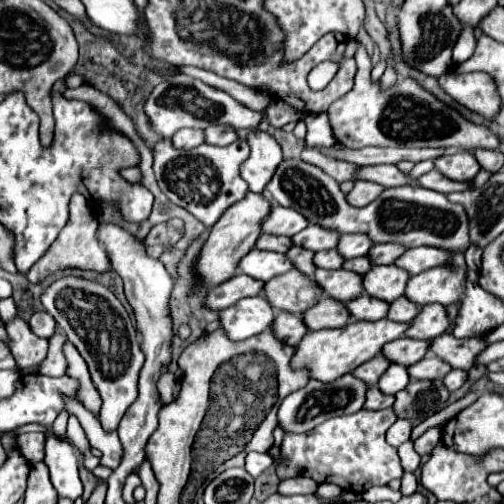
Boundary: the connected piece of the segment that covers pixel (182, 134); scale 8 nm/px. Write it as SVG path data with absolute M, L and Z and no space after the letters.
M179 130L171 136L171 142L175 148L183 148L183 150L191 150L195 146L203 144L203 130Z

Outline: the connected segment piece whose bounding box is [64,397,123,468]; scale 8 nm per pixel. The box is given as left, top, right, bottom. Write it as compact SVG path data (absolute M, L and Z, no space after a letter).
M67 397L64 399L69 404L67 406L67 412L73 412L77 416L77 420L81 422L81 426L83 426L87 438L89 438L91 448L101 450L101 454L103 454L101 464L107 466L107 468L115 468L119 464L119 458L123 456L121 442L119 442L117 434L103 430L101 424L99 424L99 420L89 410L85 410L81 402L71 400Z

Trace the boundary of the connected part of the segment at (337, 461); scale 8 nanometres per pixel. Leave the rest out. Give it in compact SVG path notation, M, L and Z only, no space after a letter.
M359 410L349 416L339 416L323 422L307 434L285 434L281 442L281 462L275 466L281 480L307 476L317 484L329 482L355 494L363 494L371 486L385 486L393 478L403 476L397 448L385 442L385 432L395 422L395 412L387 410Z

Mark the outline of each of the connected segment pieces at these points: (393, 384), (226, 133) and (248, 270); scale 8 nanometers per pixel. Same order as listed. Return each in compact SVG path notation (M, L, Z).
M391 364L385 374L379 378L379 390L383 394L397 394L399 390L403 390L409 384L407 378L407 368L399 366L399 364Z
M209 126L205 130L205 142L207 144L225 146L225 144L231 144L235 138L237 138L237 132L231 130L231 126Z
M251 250L249 254L245 254L237 266L237 270L241 274L247 274L255 280L267 280L273 278L275 274L285 274L289 272L293 266L291 262L287 262L287 258L283 258L283 254L275 254L275 252L263 252L263 250Z

